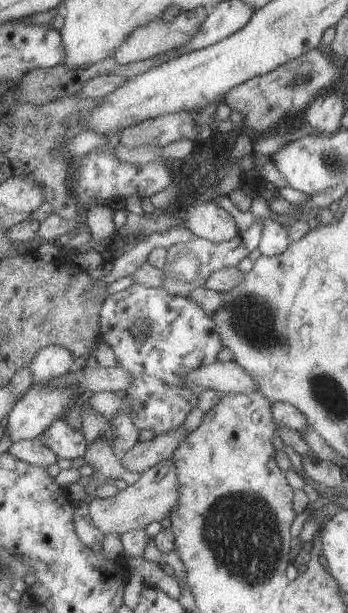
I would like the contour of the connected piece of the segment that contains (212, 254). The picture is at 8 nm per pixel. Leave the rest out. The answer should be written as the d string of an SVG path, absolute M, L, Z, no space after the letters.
M255 220L245 232L238 231L235 238L225 242L214 243L194 237L189 242L177 243L166 248L165 266L161 269L161 274L163 274L162 287L165 292L186 297L193 288L205 287L205 280L215 270L223 267L236 267L256 247L262 228L261 220Z

